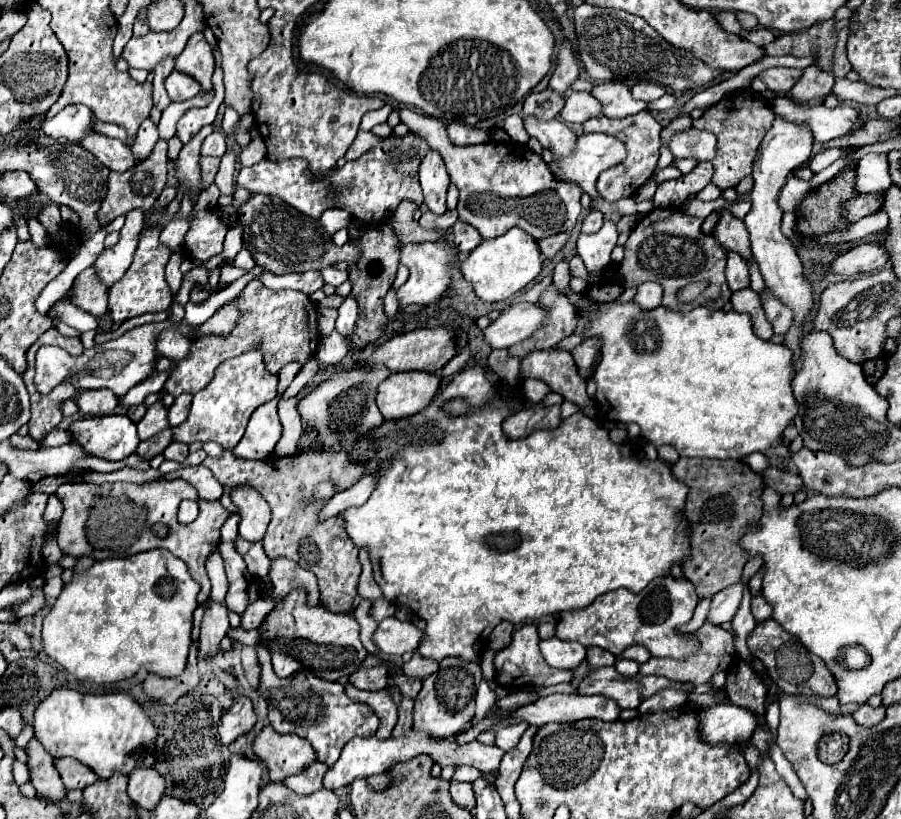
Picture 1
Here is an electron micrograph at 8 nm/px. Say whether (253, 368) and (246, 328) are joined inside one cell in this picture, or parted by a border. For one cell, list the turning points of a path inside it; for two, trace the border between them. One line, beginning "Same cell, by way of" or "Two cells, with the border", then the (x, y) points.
Two cells, with the border (193, 395), (200, 392), (202, 388), (205, 388), (212, 381), (216, 368), (221, 363), (255, 349), (260, 349), (266, 370), (273, 375), (277, 375)

